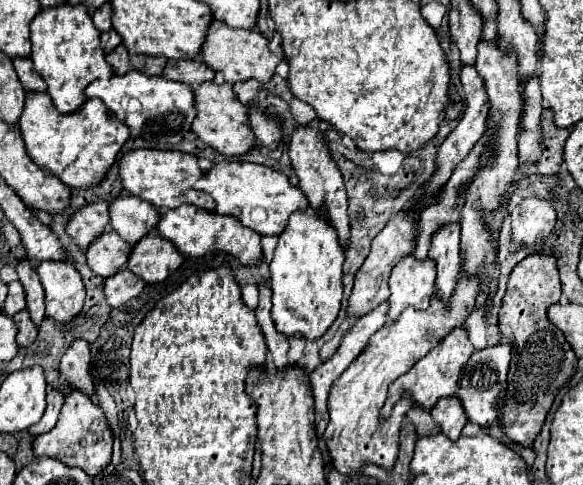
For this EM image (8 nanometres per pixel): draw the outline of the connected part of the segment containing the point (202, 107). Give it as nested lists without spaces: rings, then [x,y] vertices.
[[[204,82],[196,86],[194,96],[196,96],[198,116],[194,120],[192,130],[202,142],[206,142],[224,156],[242,156],[256,146],[256,136],[248,120],[248,108],[236,98],[236,94],[232,92],[232,84],[218,86],[214,82]]]

